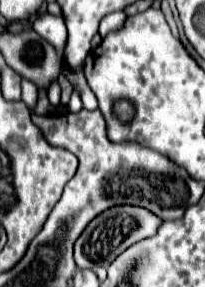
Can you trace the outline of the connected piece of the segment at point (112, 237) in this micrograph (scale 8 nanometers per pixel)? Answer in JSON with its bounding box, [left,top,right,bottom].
[75,205,161,269]

